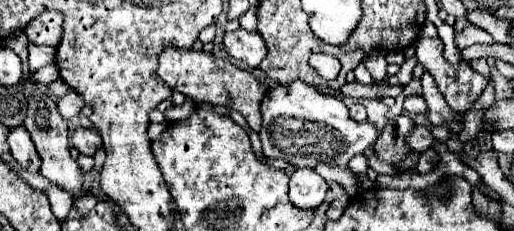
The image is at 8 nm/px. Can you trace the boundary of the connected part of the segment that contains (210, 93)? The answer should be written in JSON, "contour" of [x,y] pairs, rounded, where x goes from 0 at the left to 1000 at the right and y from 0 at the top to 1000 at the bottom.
{"contour":[[[325,208],[309,242],[309,329],[344,398],[360,407],[364,424],[379,442],[407,442],[422,459],[442,459],[461,485],[481,519],[484,554],[504,571],[508,554],[508,433],[516,398],[508,390],[500,338],[453,286],[446,260],[418,251],[414,234],[403,225],[379,225],[379,216],[352,216],[352,208]]]}

